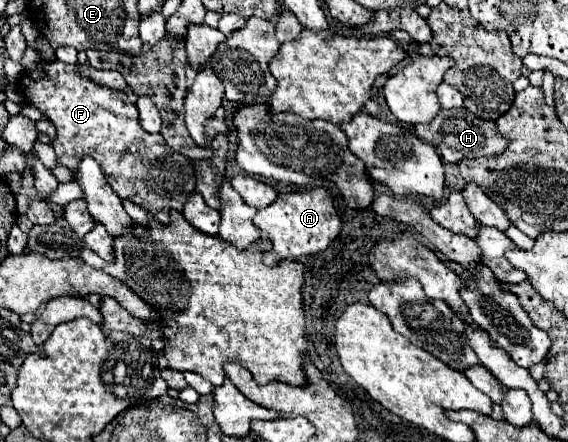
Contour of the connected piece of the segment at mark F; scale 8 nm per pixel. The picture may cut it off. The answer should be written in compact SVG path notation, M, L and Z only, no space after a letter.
M41 61L39 67L31 73L23 73L21 87L25 99L35 105L57 129L57 141L53 145L57 161L77 173L77 167L83 157L93 157L103 169L111 189L119 199L127 199L145 211L149 211L159 223L169 221L169 211L183 211L187 195L195 191L197 177L193 159L173 151L163 143L159 133L147 133L139 125L137 107L129 103L127 95L101 87L89 79L79 77L77 65L55 63L49 65Z

